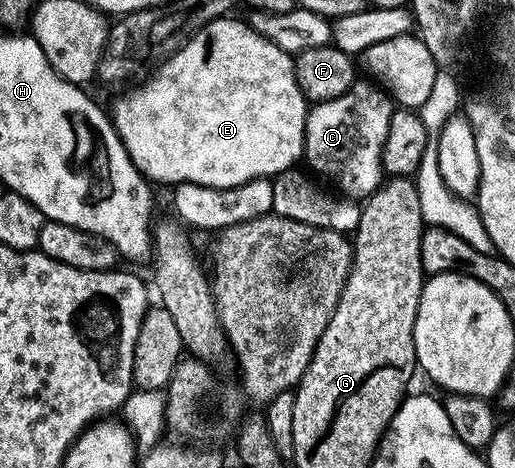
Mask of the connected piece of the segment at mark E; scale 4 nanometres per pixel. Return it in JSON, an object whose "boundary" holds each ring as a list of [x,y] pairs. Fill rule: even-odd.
{"boundary":[[[234,16],[217,18],[207,23],[204,27],[186,38],[176,51],[170,54],[160,64],[161,67],[146,80],[142,86],[121,94],[113,102],[111,117],[113,129],[125,145],[125,150],[131,156],[135,168],[150,183],[162,182],[168,188],[176,188],[181,182],[191,184],[203,184],[207,188],[235,188],[247,184],[256,178],[273,178],[285,170],[292,170],[302,161],[305,152],[305,115],[307,113],[307,99],[295,80],[295,68],[293,58],[283,48],[271,44],[263,36],[259,36],[249,27],[248,21],[241,22]]]}

